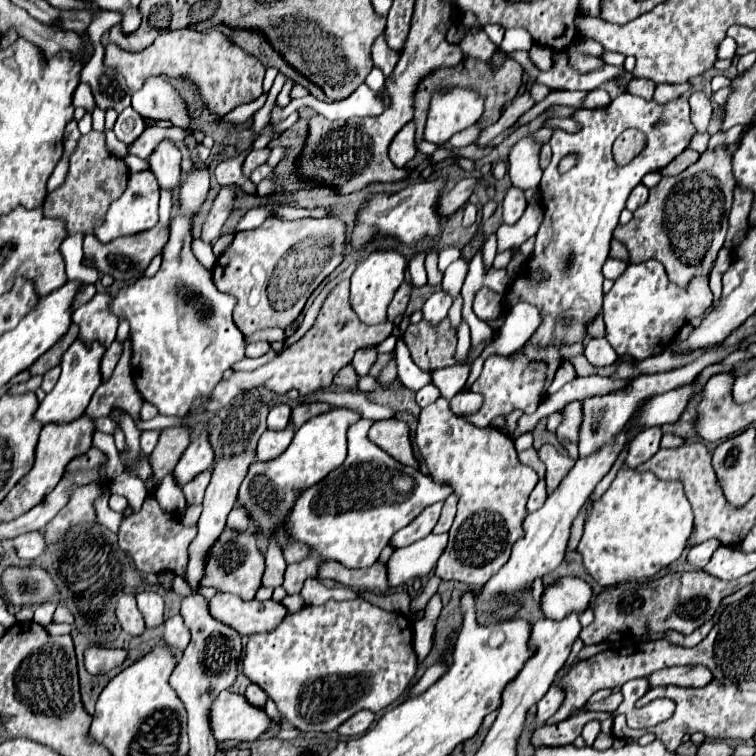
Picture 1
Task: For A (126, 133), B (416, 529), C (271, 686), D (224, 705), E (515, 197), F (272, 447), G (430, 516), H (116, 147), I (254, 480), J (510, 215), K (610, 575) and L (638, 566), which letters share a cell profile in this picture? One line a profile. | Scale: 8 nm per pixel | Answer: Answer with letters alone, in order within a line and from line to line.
A
B G
C
D
E J
F
H
I
K L

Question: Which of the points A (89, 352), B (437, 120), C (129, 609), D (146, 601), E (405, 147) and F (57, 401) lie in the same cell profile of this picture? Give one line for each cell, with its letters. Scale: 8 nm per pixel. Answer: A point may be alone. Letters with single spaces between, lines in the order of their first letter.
A F
B
C
D
E

